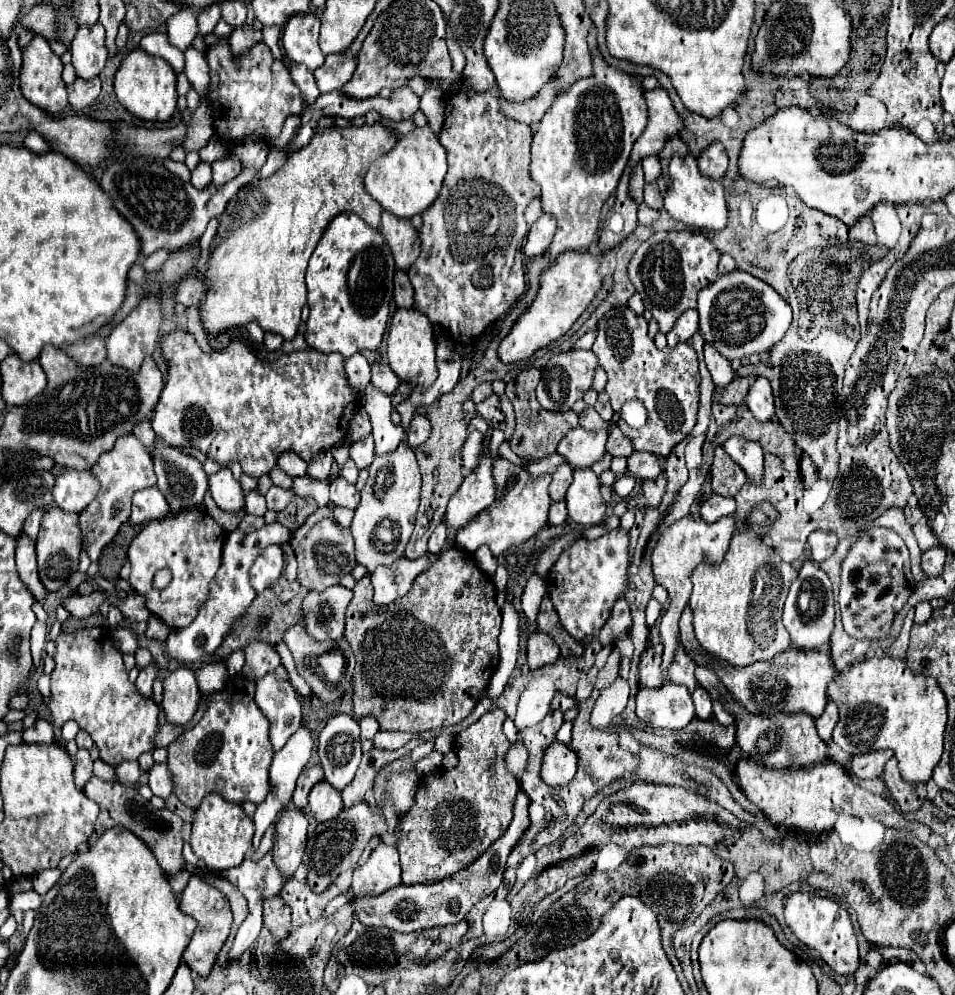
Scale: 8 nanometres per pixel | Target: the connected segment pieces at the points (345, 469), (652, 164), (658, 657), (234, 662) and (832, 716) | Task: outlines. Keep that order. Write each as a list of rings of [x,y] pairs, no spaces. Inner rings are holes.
[[[348,459],[348,461],[342,465],[342,469],[340,469],[340,477],[344,477],[348,483],[356,483],[358,469],[356,469],[356,465],[354,465],[352,459]]]
[[[656,155],[646,157],[646,159],[642,161],[642,167],[644,167],[644,179],[646,179],[648,183],[660,179],[660,159],[658,159]]]
[[[662,643],[648,647],[640,657],[638,681],[644,687],[660,685],[660,663],[662,663]]]
[[[234,651],[228,659],[226,659],[226,665],[230,669],[232,675],[238,675],[242,671],[242,665],[244,665],[244,653],[242,651]]]
[[[828,703],[824,713],[816,719],[816,729],[822,741],[828,743],[832,739],[832,729],[836,727],[836,721],[838,721],[838,707],[834,703]]]

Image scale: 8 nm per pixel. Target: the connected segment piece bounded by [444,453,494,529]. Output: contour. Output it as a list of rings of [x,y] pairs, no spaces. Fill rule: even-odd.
[[[484,453],[480,465],[464,477],[460,489],[452,495],[446,509],[446,525],[460,529],[472,519],[472,515],[484,511],[494,501],[494,481],[492,481],[492,457]]]

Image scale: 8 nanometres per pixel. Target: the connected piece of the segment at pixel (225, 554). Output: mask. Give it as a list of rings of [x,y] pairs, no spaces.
[[[280,523],[264,525],[262,529],[258,529],[254,533],[240,533],[238,529],[228,533],[226,541],[224,541],[224,551],[222,551],[222,565],[210,583],[208,601],[204,603],[204,607],[200,609],[200,613],[188,627],[174,629],[168,635],[168,639],[164,643],[166,655],[180,665],[190,665],[190,663],[200,661],[206,655],[212,655],[220,647],[224,637],[228,635],[230,623],[238,615],[242,615],[246,611],[246,607],[252,603],[252,599],[256,597],[256,593],[250,585],[250,579],[248,579],[248,571],[250,571],[252,563],[256,561],[256,557],[262,553],[264,547],[268,547],[272,543],[284,545],[286,541],[290,541],[290,531],[286,527],[282,527]]]

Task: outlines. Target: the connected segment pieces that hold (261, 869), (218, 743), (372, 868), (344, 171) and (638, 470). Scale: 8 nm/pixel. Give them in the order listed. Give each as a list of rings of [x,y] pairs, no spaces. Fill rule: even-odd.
[[[268,853],[264,859],[260,861],[252,861],[252,859],[246,859],[240,867],[234,867],[234,869],[228,869],[224,875],[222,875],[226,881],[230,881],[244,897],[246,901],[250,903],[250,921],[248,921],[248,931],[238,931],[236,933],[236,939],[234,939],[234,947],[230,949],[230,959],[236,959],[240,957],[252,943],[254,939],[258,937],[260,929],[262,929],[262,901],[268,899],[268,897],[274,897],[280,893],[282,885],[284,885],[284,879],[280,875],[280,871],[276,869],[276,865],[272,863],[272,853]]]
[[[238,677],[230,685],[226,685],[222,691],[208,695],[204,715],[200,721],[180,735],[174,743],[168,745],[168,771],[174,781],[174,795],[190,809],[198,809],[202,799],[210,793],[222,795],[230,803],[262,803],[264,797],[270,791],[270,781],[268,781],[268,769],[272,763],[272,745],[268,739],[268,719],[260,713],[260,709],[254,703],[254,681]]]
[[[378,845],[368,861],[354,869],[352,891],[354,897],[376,897],[400,885],[400,861],[398,851],[392,845]]]
[[[380,121],[374,125],[346,129],[328,127],[314,133],[306,147],[290,153],[284,167],[280,167],[272,177],[252,181],[244,185],[236,197],[232,197],[226,211],[220,215],[220,227],[212,241],[210,259],[204,271],[208,291],[198,303],[200,321],[210,337],[218,337],[232,329],[246,329],[248,323],[256,321],[266,333],[282,335],[286,341],[294,339],[300,325],[302,307],[306,305],[306,265],[322,233],[326,231],[326,225],[330,225],[336,215],[356,213],[368,227],[380,227],[382,207],[364,189],[364,173],[380,155],[394,149],[396,141],[398,137],[394,135],[394,129]]]
[[[634,451],[628,457],[628,471],[632,473],[632,477],[642,479],[642,481],[656,479],[658,475],[662,475],[662,467],[660,467],[658,457],[652,453],[638,453],[638,451]]]

